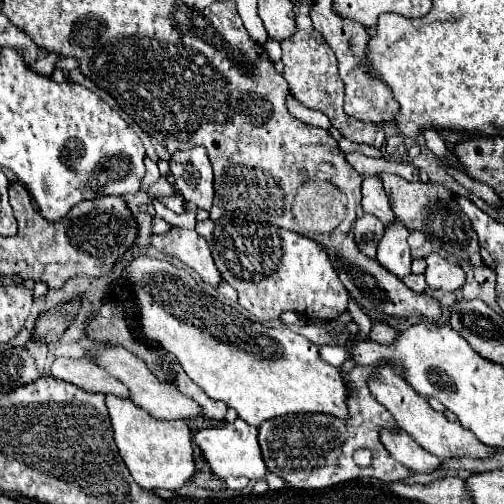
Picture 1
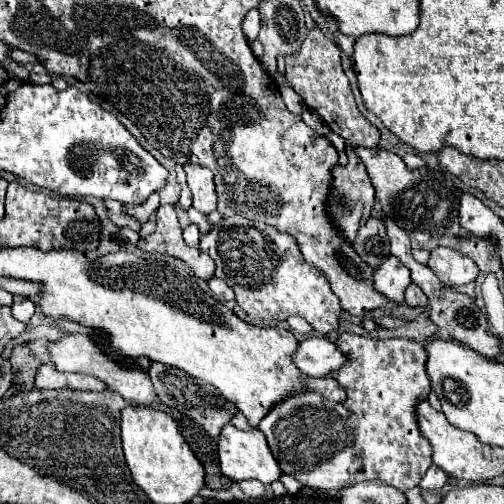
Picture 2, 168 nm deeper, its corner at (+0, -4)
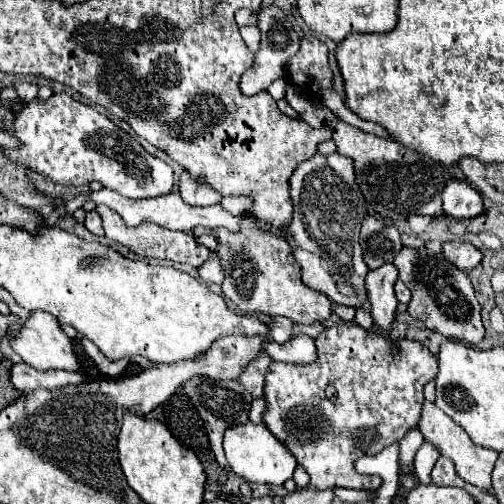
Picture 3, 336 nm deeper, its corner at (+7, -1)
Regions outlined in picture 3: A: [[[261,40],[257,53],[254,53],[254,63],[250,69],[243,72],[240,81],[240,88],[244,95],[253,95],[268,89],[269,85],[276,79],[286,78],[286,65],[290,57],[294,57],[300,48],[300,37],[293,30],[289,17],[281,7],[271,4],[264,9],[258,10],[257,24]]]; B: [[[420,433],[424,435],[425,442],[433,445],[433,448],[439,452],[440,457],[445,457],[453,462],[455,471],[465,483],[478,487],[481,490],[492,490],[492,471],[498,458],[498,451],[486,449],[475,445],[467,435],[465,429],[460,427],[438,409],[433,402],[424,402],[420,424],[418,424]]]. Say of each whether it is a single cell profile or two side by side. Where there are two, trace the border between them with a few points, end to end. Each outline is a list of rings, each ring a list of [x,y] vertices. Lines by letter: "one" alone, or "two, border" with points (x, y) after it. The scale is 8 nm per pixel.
A: one
B: one

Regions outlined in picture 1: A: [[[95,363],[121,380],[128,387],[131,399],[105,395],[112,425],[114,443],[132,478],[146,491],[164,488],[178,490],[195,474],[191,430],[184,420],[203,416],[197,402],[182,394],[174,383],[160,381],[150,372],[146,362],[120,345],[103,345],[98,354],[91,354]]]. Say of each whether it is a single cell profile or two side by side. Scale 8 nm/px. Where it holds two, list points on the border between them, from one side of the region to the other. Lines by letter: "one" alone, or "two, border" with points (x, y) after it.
A: two, border (131, 399), (133, 403), (156, 418), (169, 420), (181, 418), (183, 420)

